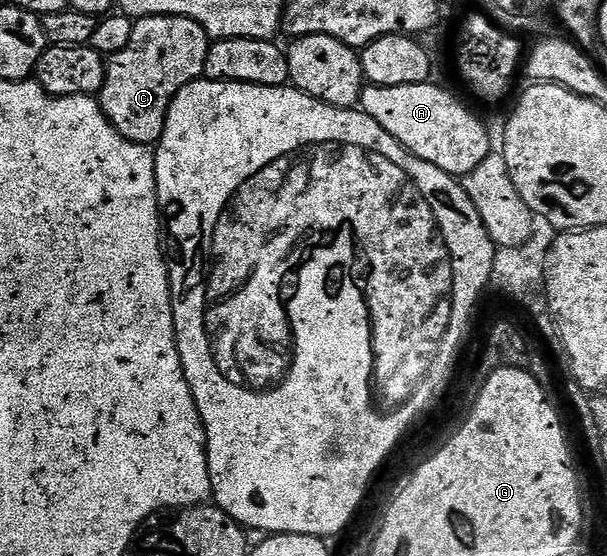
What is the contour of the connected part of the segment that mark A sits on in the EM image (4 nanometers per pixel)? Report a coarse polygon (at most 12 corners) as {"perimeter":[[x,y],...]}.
{"perimeter":[[429,81],[366,84],[360,108],[405,150],[465,176],[485,124]]}

